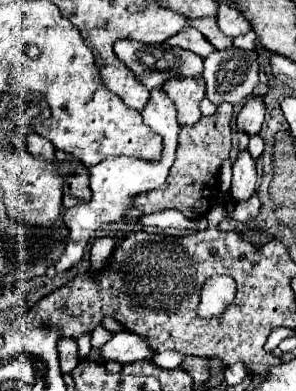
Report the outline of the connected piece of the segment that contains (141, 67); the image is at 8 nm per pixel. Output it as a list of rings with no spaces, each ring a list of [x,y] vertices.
[[[116,41],[114,43],[114,53],[116,57],[134,73],[134,77],[148,89],[160,87],[162,83],[166,83],[170,77],[196,77],[202,73],[202,57],[188,53],[186,49],[178,49],[178,47],[170,47],[166,43],[160,45],[148,45],[148,43],[138,43],[138,41]]]

